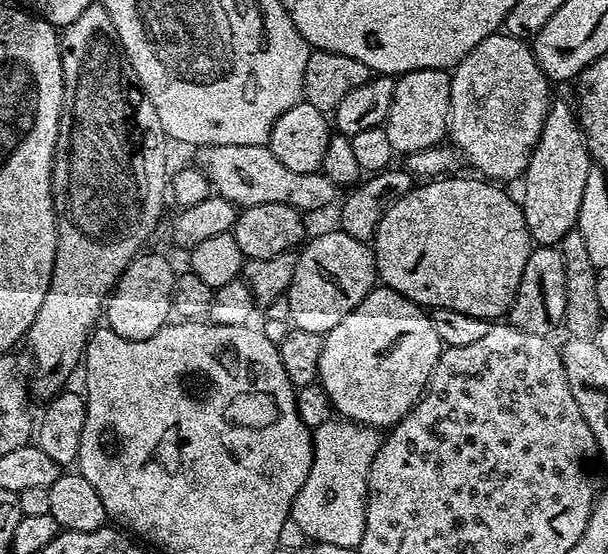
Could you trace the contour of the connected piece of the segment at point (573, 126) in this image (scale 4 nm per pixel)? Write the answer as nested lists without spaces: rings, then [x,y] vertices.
[[[550,102],[541,129],[541,140],[533,146],[520,184],[521,212],[534,244],[560,244],[563,236],[576,228],[579,201],[583,201],[583,185],[587,182],[590,166],[589,150],[585,148],[585,138],[581,135],[574,110],[563,103]]]

